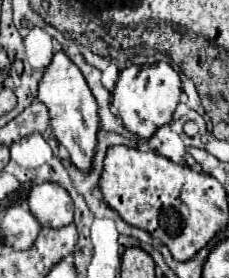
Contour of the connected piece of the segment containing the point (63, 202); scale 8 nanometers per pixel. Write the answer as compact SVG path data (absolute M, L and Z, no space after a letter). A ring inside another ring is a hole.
M46 182L34 186L30 190L28 204L30 204L30 212L42 226L62 228L72 224L72 214L74 214L72 198L58 184Z

